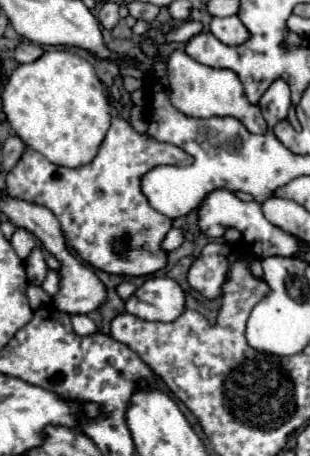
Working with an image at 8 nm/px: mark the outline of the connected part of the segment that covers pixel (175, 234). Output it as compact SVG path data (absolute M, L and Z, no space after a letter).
M172 228L172 230L164 236L164 240L162 240L160 248L162 248L164 252L172 252L172 250L176 250L176 248L182 244L182 240L184 240L184 234L182 234L180 230Z

